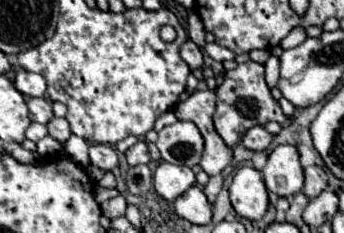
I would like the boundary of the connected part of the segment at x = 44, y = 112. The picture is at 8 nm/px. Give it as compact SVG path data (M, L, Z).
M31 98L29 100L29 112L31 112L31 120L39 122L39 124L47 124L53 118L51 102L47 102L45 98Z

